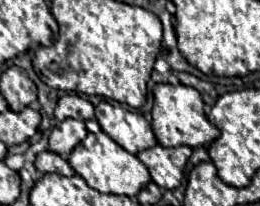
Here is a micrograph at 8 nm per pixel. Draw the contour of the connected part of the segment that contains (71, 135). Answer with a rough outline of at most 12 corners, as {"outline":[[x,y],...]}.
{"outline":[[65,119],[53,127],[49,149],[67,157],[87,135],[85,123]]}

